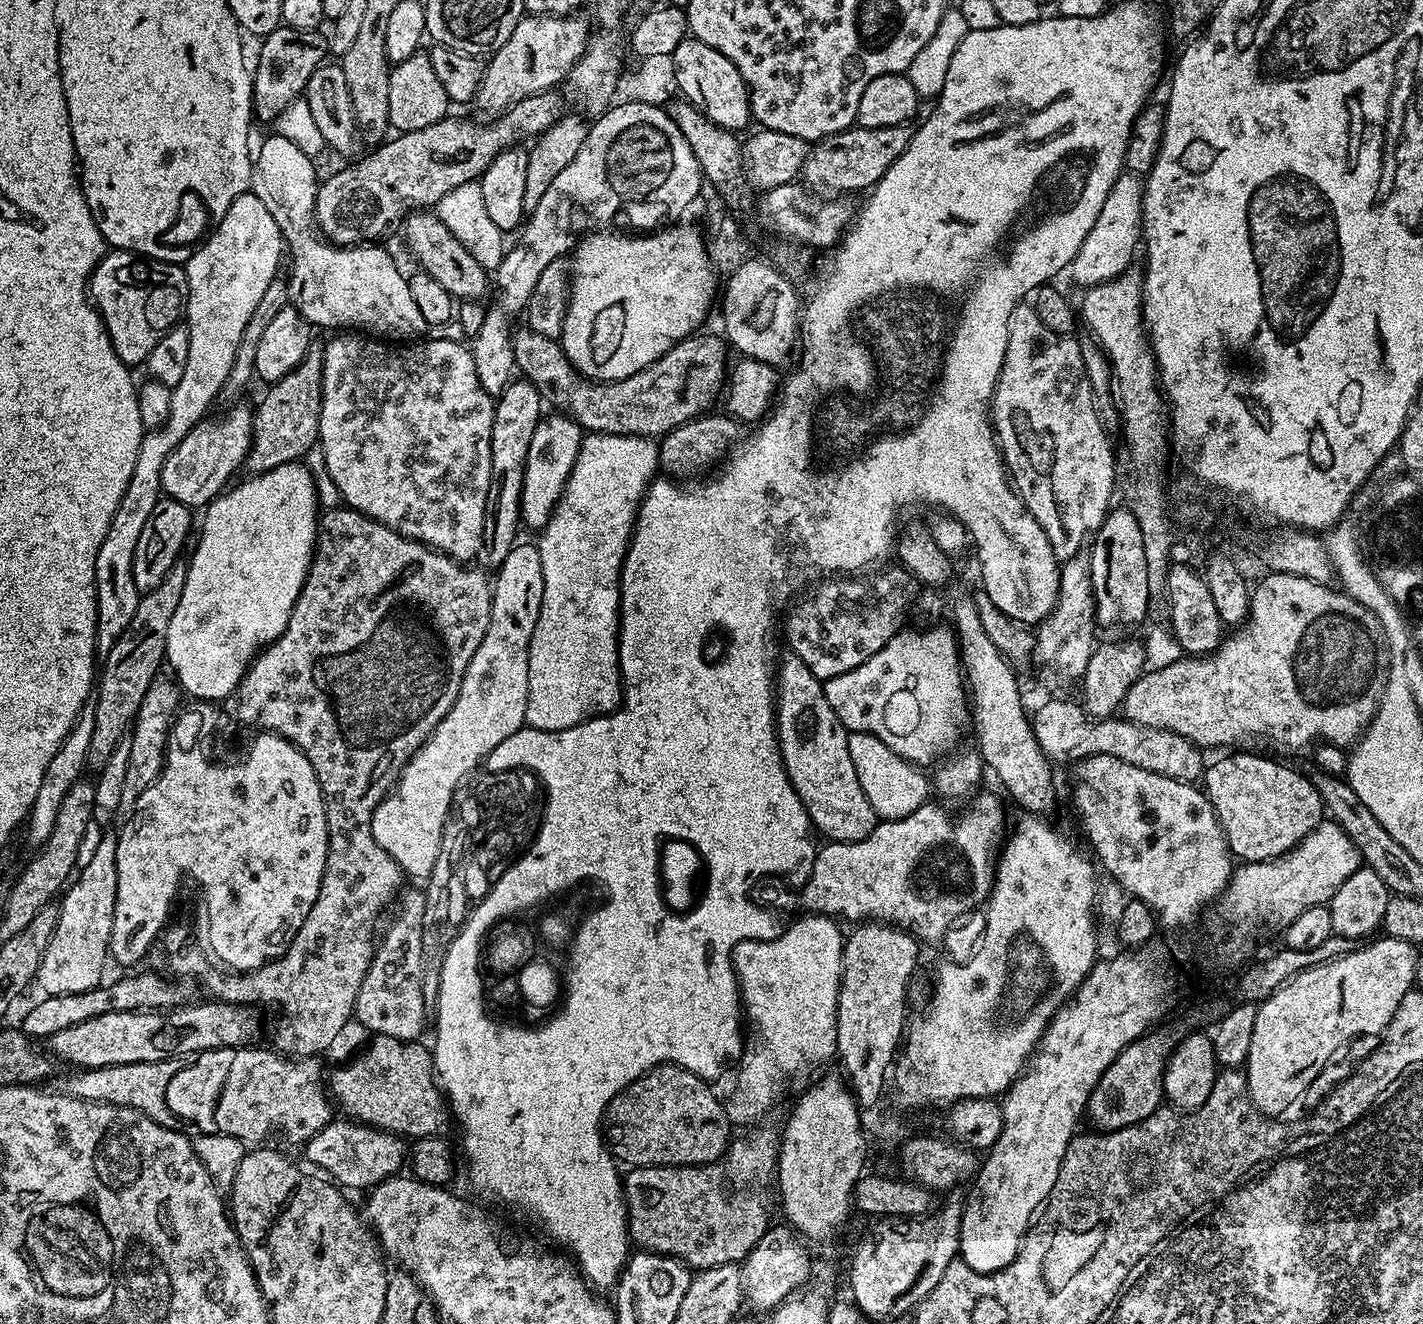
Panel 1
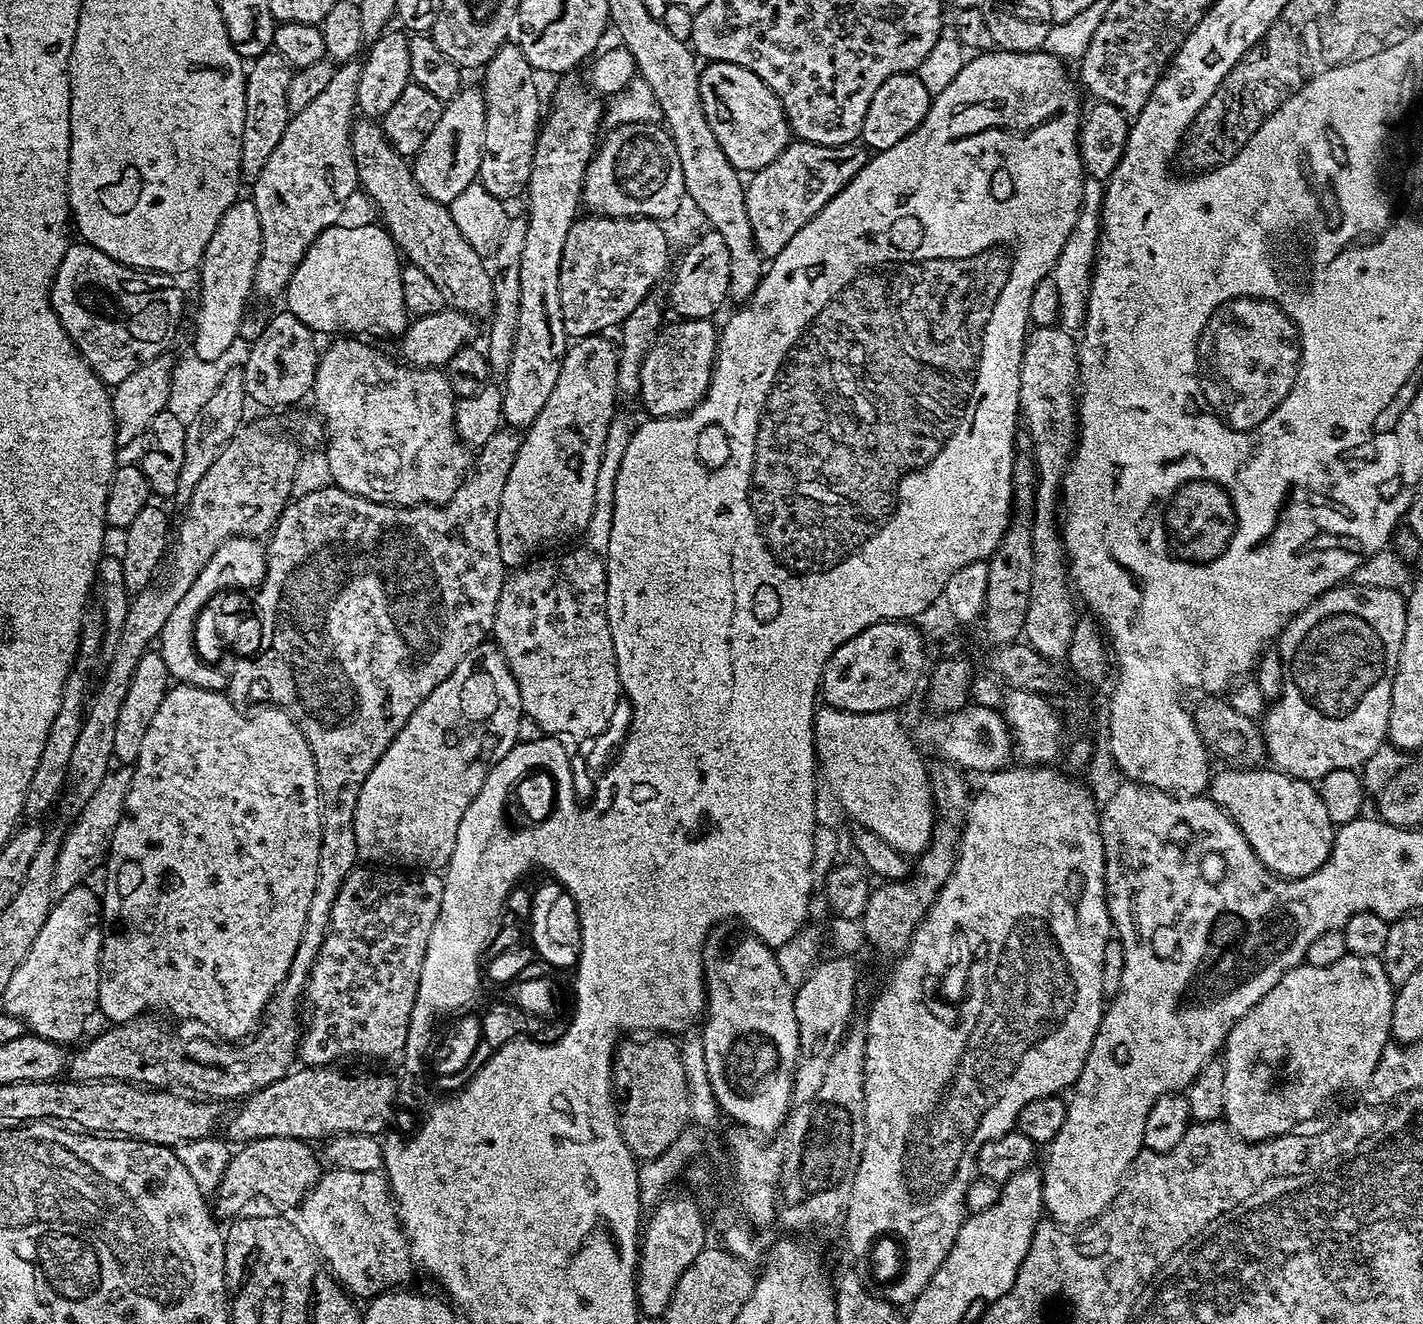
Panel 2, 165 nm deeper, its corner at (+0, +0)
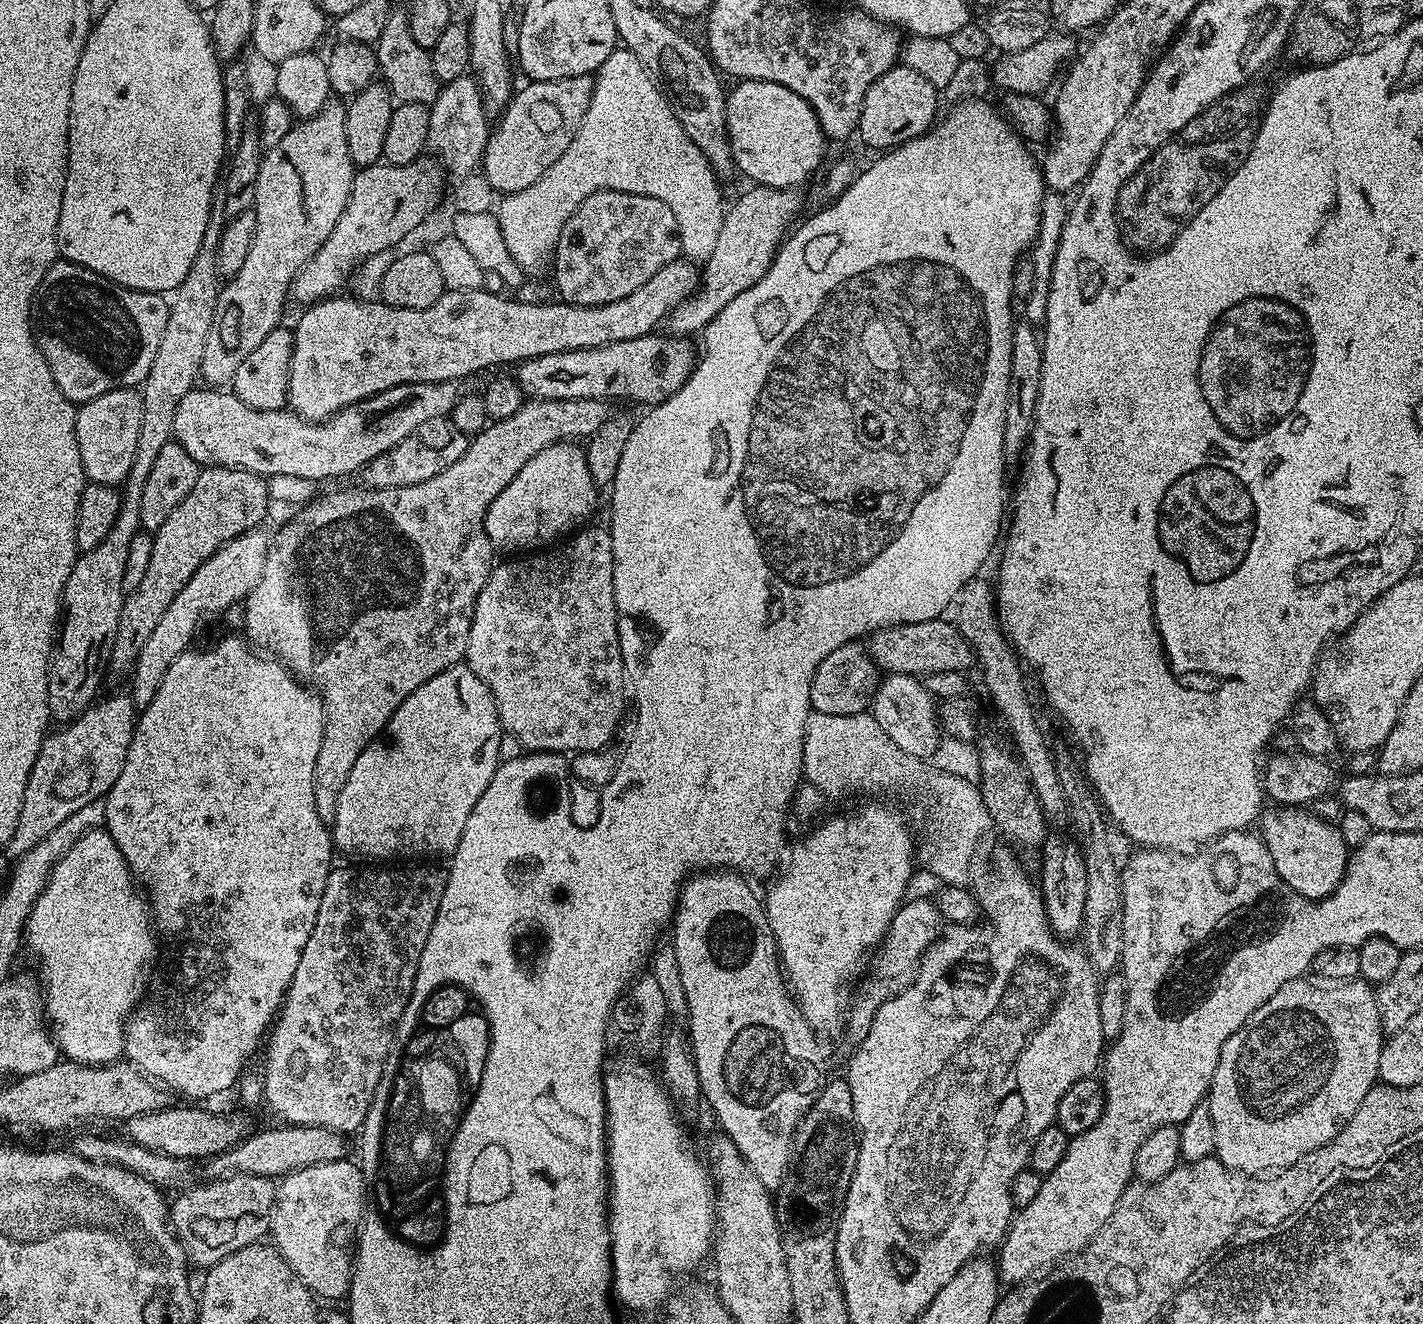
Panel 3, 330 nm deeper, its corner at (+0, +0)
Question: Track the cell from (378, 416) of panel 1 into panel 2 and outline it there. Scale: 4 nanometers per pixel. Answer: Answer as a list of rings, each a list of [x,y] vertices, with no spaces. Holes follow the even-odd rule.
[[[336,338],[328,349],[319,353],[317,372],[314,378],[311,399],[316,399],[316,408],[320,411],[319,419],[322,421],[323,431],[328,432],[328,445],[326,451],[330,458],[330,474],[332,483],[337,488],[346,490],[350,494],[358,494],[367,500],[373,500],[379,504],[394,504],[402,508],[412,508],[415,504],[444,504],[452,500],[454,494],[464,483],[470,469],[474,464],[474,456],[467,444],[456,433],[456,401],[458,399],[452,391],[452,384],[447,375],[435,367],[418,368],[399,359],[391,360],[384,352],[363,344],[360,338]]]

